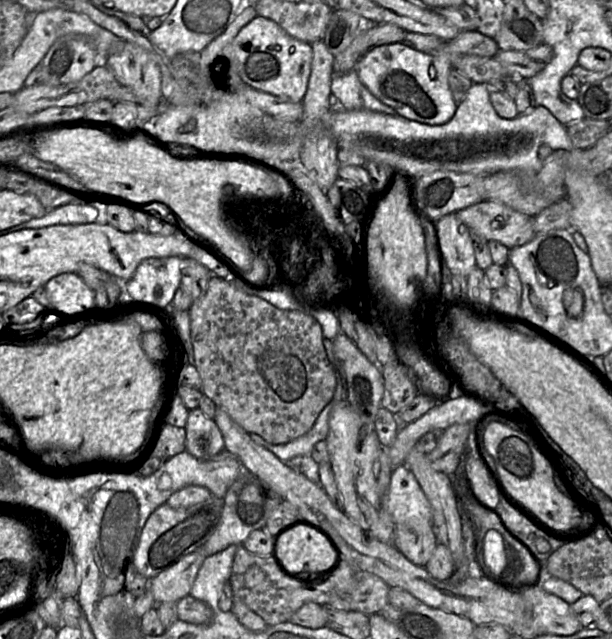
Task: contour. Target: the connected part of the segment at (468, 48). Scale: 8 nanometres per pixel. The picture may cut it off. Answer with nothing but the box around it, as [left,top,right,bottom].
[355,31,499,125]

